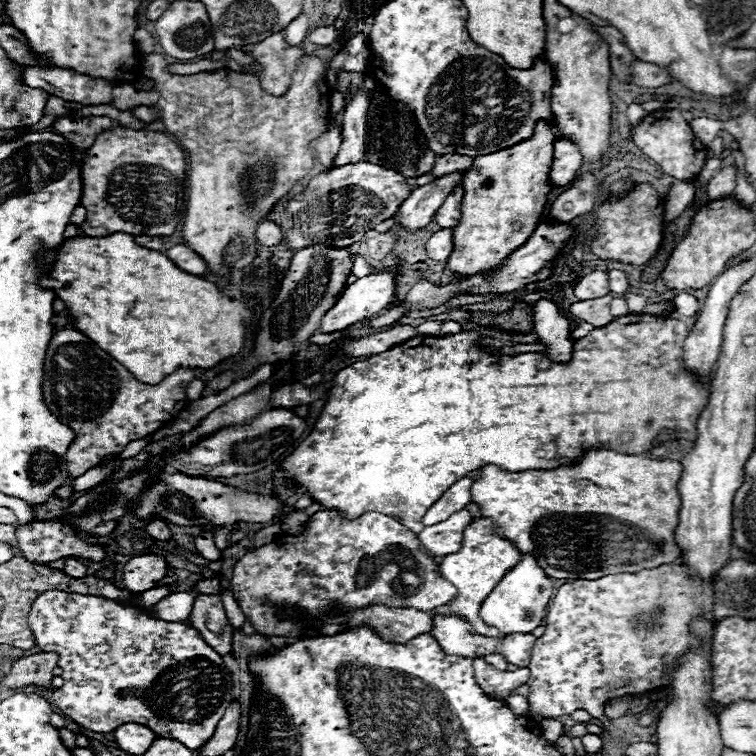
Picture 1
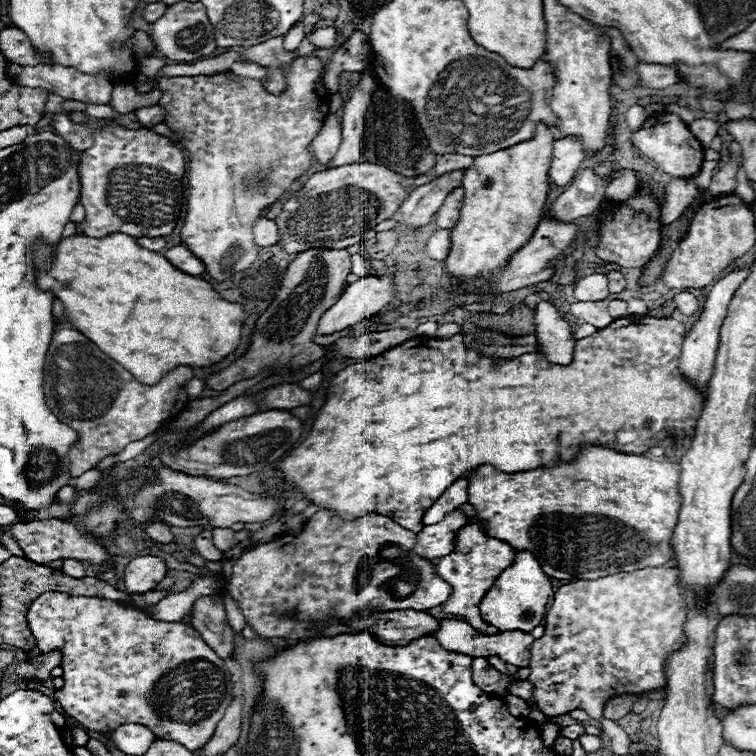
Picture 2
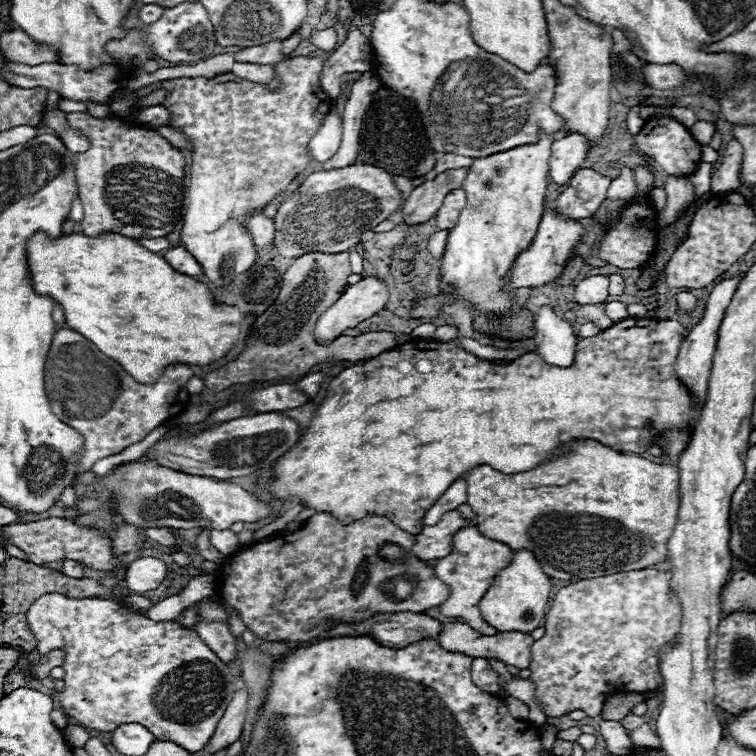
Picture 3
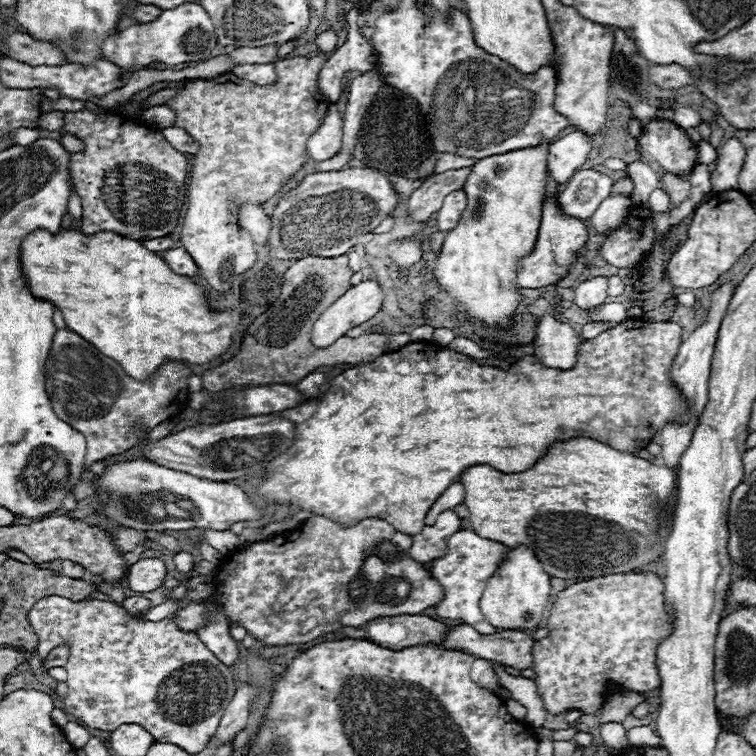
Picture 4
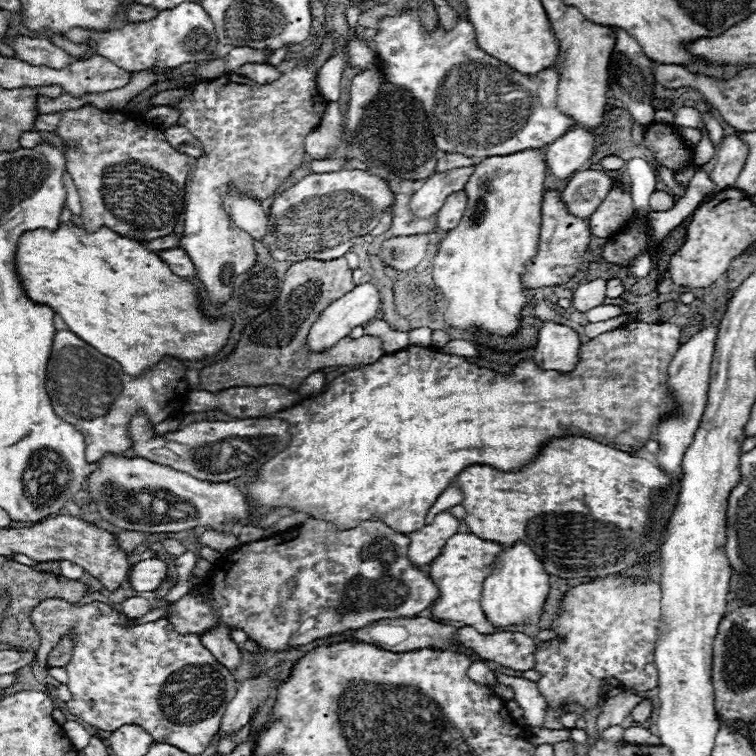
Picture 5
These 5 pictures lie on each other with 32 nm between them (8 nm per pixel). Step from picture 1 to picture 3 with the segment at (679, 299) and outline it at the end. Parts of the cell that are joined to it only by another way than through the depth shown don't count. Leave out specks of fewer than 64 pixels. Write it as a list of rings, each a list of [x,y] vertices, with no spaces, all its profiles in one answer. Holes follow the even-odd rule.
[[[680,292],[680,294],[676,294],[676,302],[678,302],[678,308],[682,308],[682,310],[686,310],[686,312],[696,310],[696,306],[698,306],[698,300],[696,300],[690,292]]]

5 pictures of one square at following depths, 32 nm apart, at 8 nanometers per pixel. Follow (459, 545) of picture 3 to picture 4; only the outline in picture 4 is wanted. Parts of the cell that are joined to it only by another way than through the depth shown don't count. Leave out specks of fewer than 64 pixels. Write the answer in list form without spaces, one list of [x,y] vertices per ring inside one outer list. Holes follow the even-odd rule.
[[[472,528],[456,532],[448,540],[446,556],[432,562],[434,578],[438,578],[438,582],[442,582],[444,590],[446,590],[446,598],[436,606],[438,616],[462,620],[468,626],[474,626],[480,634],[496,634],[498,630],[484,620],[484,616],[478,608],[478,602],[482,598],[482,592],[486,588],[488,578],[498,570],[498,566],[504,562],[506,554],[508,554],[506,546],[502,546],[500,542],[488,540],[488,538],[480,538]]]

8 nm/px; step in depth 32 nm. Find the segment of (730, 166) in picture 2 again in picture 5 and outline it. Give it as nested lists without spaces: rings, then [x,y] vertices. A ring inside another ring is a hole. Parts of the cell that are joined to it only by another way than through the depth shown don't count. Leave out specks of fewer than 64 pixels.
[[[726,136],[716,148],[716,166],[710,174],[710,180],[716,184],[716,190],[728,190],[736,186],[736,178],[746,162],[748,146],[736,136]]]

